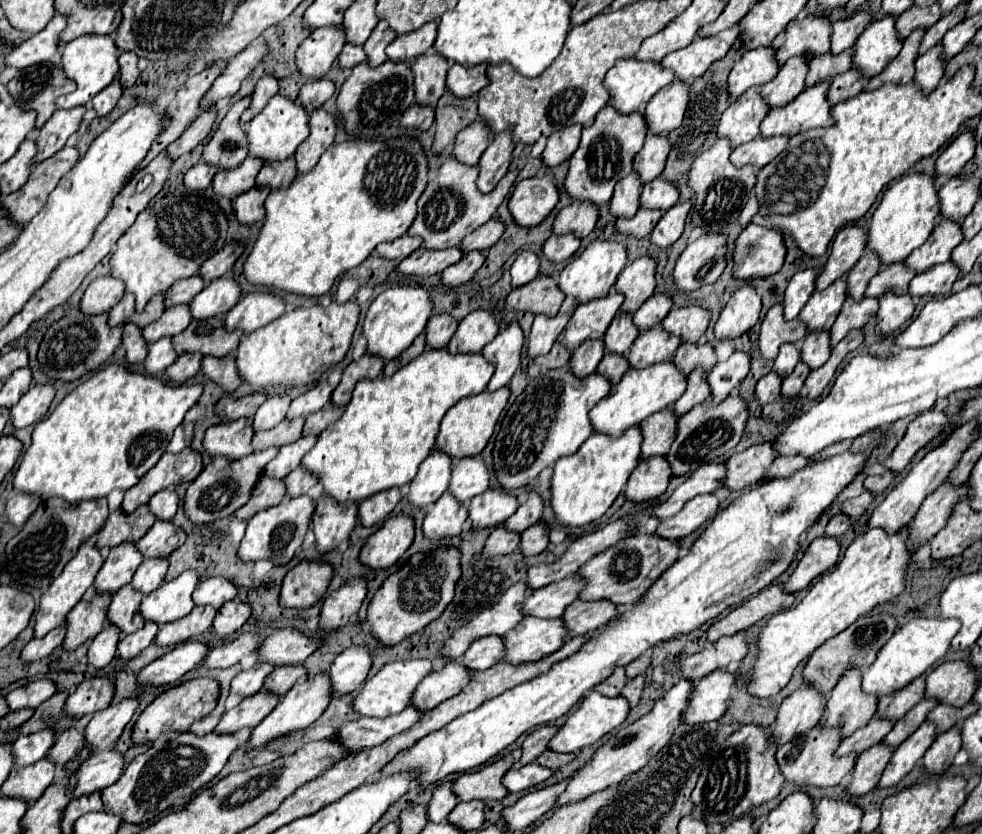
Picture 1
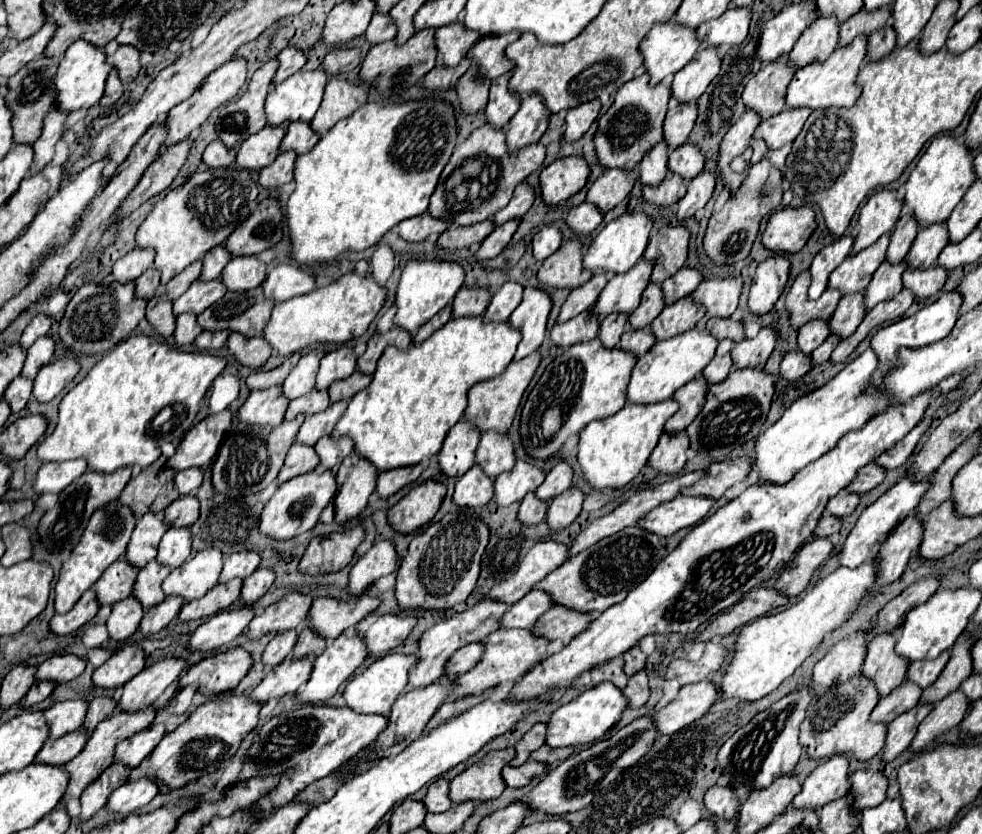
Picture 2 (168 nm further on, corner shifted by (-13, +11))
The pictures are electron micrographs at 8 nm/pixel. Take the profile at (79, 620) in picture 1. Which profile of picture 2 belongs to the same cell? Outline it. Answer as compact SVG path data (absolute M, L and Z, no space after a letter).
M124 557L114 561L94 585L94 591L100 599L100 605L112 605L116 601L126 599L132 593L138 571L140 569L132 563L128 563Z

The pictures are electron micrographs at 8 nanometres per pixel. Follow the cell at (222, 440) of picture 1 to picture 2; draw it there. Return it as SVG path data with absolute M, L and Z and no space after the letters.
M280 385L268 389L256 389L250 393L246 403L240 407L238 417L248 425L276 425L284 419L288 409L288 399L282 393Z

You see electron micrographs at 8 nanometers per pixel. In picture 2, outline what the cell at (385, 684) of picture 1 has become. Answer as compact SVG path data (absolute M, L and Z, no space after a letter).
M386 653L382 659L374 661L366 671L362 671L360 675L354 675L342 697L346 699L346 705L356 711L356 713L364 713L364 715L388 715L392 709L392 703L398 699L398 695L402 693L402 689L406 687L408 681L408 669L412 667L412 663L416 663L416 657L410 655L400 655L400 653Z

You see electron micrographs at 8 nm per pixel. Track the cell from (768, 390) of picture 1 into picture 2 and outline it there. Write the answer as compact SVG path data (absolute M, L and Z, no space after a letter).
M800 349L796 351L790 351L786 353L782 365L780 365L780 375L784 379L790 379L790 381L796 381L800 377L804 377L812 367L812 357L810 355L804 355Z

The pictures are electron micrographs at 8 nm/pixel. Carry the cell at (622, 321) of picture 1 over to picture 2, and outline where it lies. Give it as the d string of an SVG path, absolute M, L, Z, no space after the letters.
M650 283L642 293L642 301L640 301L638 309L634 313L630 313L630 319L628 319L630 327L632 329L648 327L662 313L664 307L666 307L666 301L664 301L662 287L658 283Z

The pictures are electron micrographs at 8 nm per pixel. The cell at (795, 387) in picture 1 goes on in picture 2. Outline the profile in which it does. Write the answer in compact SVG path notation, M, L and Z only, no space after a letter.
M830 335L818 349L814 349L812 353L812 365L818 365L818 363L824 363L830 359L830 353L834 351L834 347L842 341L840 335Z

